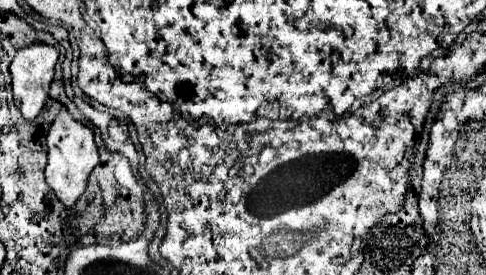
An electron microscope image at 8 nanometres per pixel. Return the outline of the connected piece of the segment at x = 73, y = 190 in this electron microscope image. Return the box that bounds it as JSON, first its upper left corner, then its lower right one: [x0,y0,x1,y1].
[45,113,99,207]

